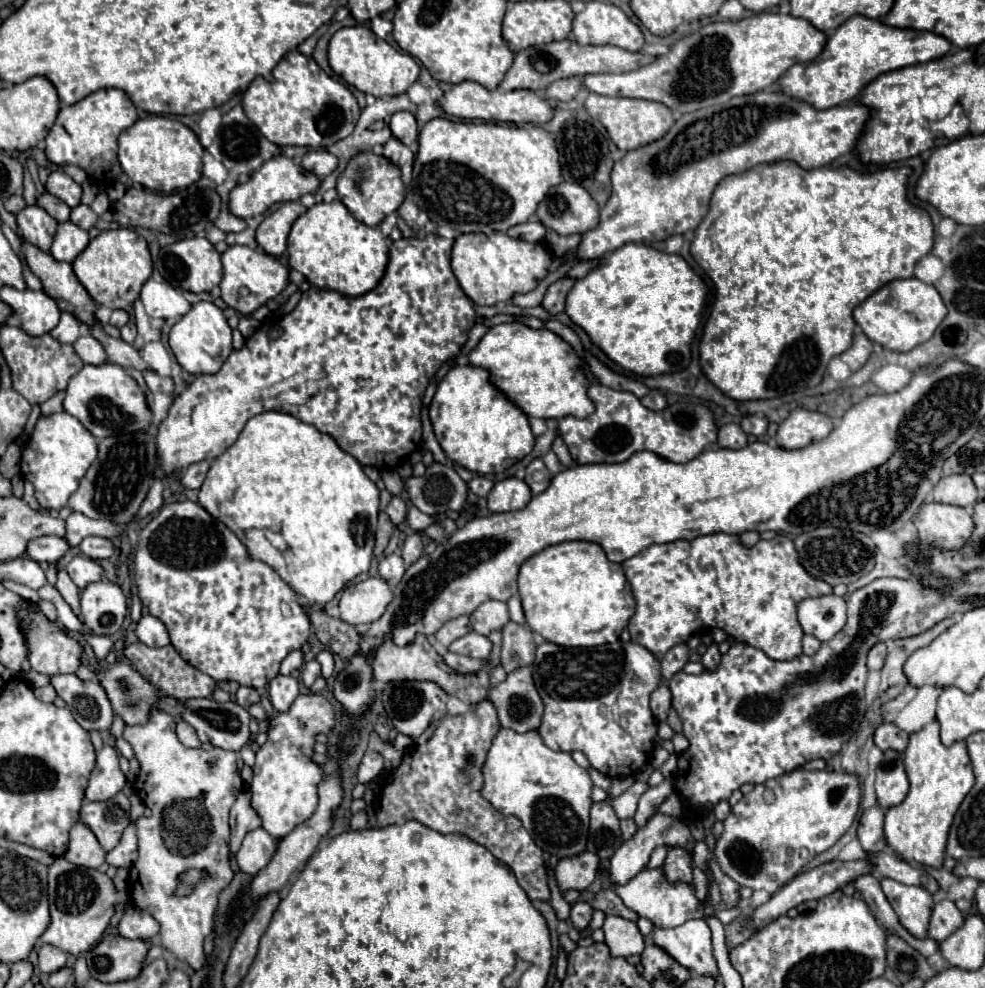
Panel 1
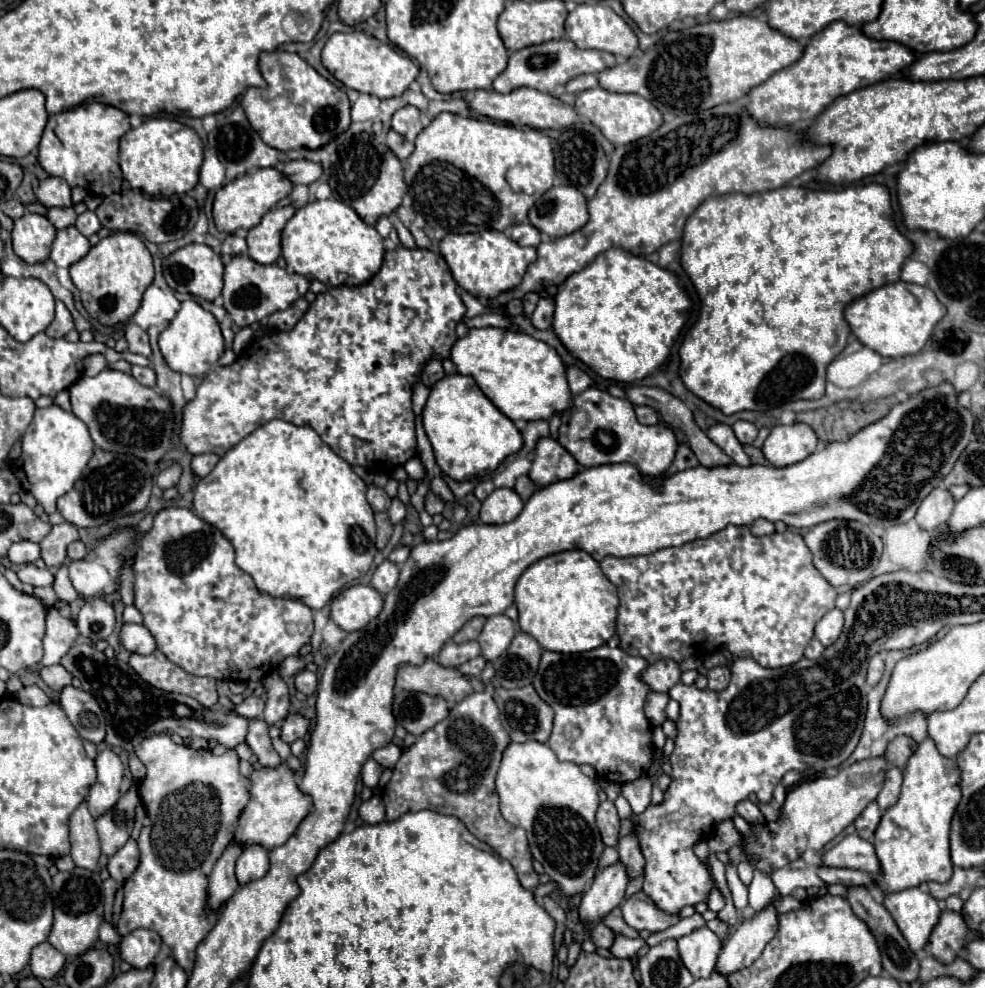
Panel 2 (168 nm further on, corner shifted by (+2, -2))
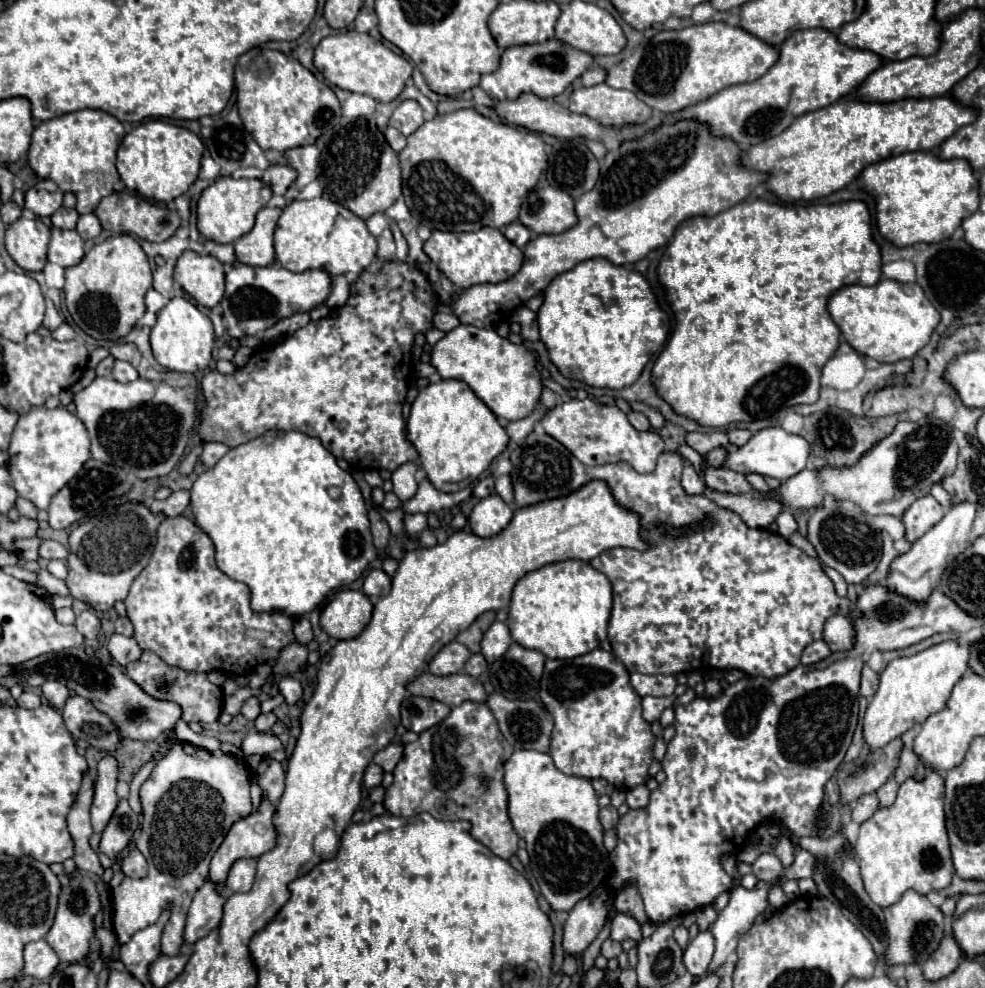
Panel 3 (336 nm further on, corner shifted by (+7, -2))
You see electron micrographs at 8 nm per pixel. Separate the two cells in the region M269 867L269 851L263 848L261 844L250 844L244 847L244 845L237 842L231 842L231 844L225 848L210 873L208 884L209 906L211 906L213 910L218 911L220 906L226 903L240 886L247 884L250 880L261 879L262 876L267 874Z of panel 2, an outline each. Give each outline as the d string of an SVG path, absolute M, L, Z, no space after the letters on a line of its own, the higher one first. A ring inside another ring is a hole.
M231 842L225 848L219 860L215 863L209 876L208 902L213 910L218 911L220 906L226 903L236 890L240 888L235 875L237 858L243 851L244 845Z
M250 844L243 848L237 858L235 875L240 886L250 880L261 879L267 874L270 867L269 851L261 844Z

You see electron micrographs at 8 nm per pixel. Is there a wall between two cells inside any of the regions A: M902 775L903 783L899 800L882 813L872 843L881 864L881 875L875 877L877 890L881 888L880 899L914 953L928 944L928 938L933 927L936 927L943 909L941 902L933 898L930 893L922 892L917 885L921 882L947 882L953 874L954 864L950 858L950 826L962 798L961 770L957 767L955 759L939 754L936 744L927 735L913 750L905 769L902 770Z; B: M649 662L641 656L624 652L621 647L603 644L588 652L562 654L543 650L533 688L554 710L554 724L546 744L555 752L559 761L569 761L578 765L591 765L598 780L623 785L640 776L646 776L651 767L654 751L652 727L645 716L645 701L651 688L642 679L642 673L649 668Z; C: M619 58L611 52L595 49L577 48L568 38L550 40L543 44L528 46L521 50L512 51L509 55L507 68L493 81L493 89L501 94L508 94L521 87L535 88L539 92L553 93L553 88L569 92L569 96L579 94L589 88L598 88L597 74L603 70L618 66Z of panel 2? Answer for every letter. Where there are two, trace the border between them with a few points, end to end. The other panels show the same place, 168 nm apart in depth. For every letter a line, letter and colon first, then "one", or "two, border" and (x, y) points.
A: two, border (916, 887), (907, 887), (882, 894)
B: one
C: two, border (596, 75), (594, 73), (576, 75), (566, 82), (562, 88)

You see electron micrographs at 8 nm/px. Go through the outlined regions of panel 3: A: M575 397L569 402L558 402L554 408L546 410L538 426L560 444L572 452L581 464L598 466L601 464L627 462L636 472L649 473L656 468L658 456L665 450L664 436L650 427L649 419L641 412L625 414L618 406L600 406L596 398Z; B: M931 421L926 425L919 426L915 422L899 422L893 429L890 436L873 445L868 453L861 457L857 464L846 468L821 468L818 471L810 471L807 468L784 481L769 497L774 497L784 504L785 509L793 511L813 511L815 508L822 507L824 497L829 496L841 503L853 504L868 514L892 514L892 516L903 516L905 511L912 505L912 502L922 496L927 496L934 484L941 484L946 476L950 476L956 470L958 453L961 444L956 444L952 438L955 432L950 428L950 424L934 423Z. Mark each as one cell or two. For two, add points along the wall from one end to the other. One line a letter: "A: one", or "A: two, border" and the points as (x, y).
A: two, border (627, 414), (627, 419), (634, 428), (640, 431), (651, 429)
B: one

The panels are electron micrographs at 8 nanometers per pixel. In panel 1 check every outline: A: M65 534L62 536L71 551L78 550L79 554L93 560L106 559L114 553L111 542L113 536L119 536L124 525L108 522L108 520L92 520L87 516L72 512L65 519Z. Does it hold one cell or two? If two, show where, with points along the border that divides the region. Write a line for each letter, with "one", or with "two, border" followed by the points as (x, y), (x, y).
A: two, border (109, 539), (97, 535), (88, 535), (76, 547), (77, 549)

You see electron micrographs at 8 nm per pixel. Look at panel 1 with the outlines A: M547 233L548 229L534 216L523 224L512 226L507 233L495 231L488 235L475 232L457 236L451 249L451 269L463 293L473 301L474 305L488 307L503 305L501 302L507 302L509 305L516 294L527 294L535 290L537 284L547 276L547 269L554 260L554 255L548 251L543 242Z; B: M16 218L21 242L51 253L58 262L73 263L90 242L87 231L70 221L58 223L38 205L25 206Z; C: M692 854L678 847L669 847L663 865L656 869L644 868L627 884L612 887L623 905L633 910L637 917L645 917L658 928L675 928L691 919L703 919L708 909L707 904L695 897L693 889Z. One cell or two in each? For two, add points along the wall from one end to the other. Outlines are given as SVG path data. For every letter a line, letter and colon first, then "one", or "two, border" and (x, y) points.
A: two, border (506, 234), (525, 241), (542, 242)
B: two, border (58, 223), (50, 245), (50, 252)
C: two, border (660, 866), (663, 876), (671, 884), (683, 882), (692, 887)

